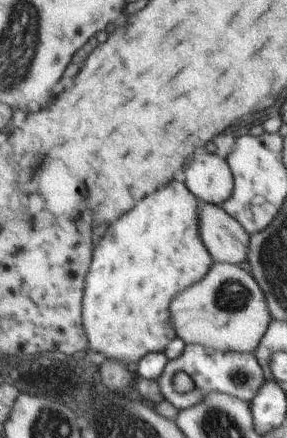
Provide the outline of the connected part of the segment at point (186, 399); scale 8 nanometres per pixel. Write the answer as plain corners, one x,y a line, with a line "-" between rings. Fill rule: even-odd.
199,344
185,345
182,354
176,359
170,359
164,372
157,379
163,398
171,402
176,408
185,409
200,402
208,393
219,392
241,398
250,402
264,382
262,368
252,353
230,353
219,351
-
177,372
186,372
194,382
194,388
189,392
179,393
172,385
172,378

